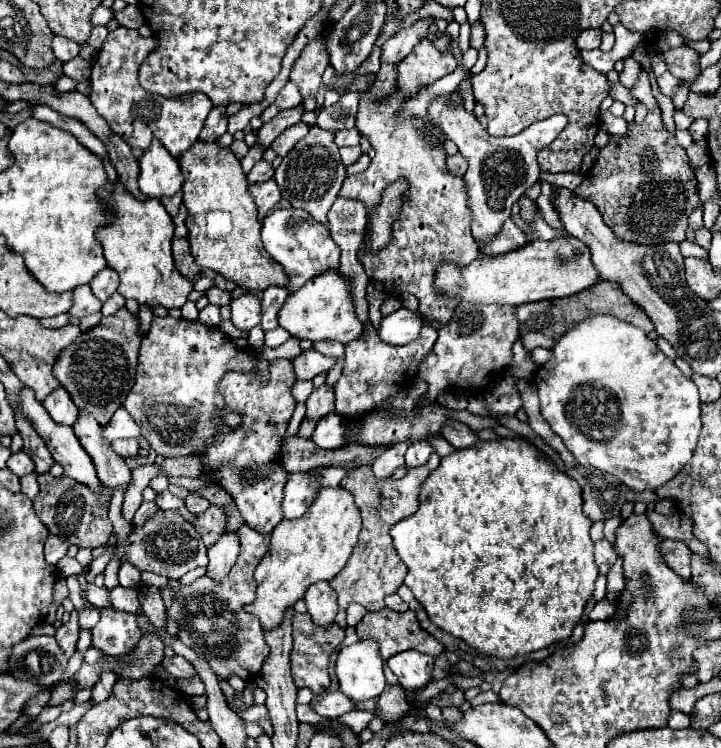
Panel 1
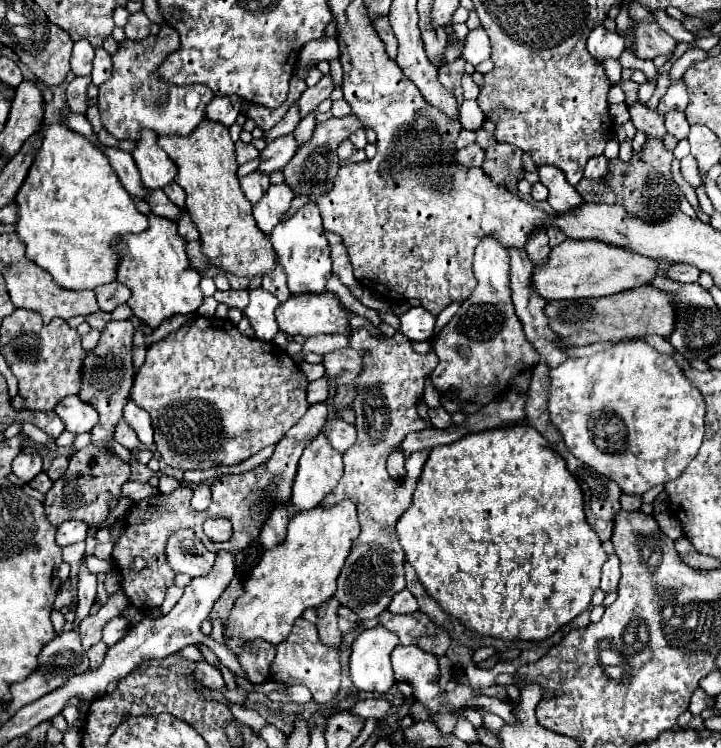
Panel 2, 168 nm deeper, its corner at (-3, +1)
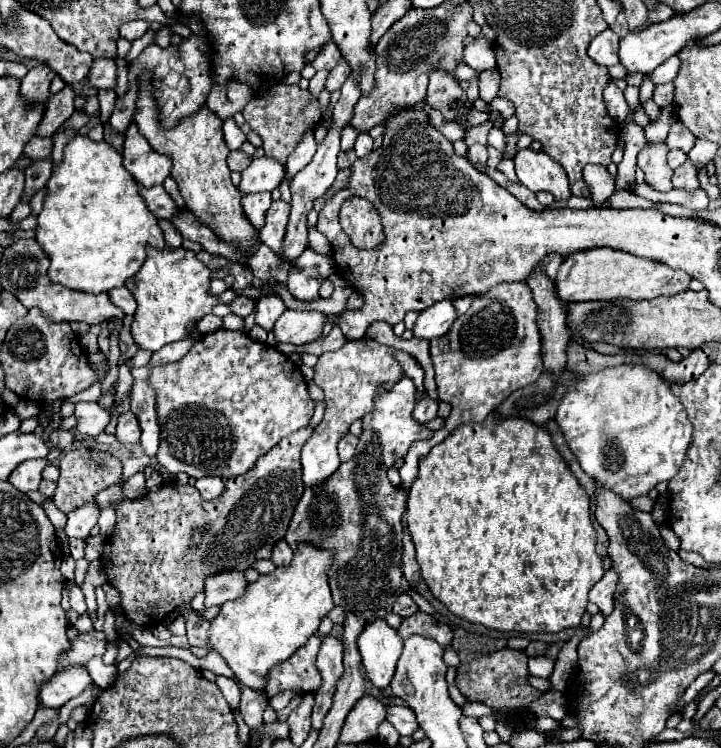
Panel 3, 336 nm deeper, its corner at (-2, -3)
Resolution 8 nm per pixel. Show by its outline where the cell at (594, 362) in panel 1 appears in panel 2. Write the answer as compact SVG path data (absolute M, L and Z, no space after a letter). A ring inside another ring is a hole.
M623 338L623 340L615 342L611 348L605 348L605 350L601 350L601 352L589 356L589 358L567 358L567 362L553 368L551 370L551 386L549 386L547 408L549 408L553 424L559 428L559 432L561 432L567 448L571 450L571 454L575 458L579 458L581 462L585 462L587 466L591 466L593 470L597 470L599 474L615 480L625 494L643 494L643 492L647 492L649 488L653 488L657 484L667 484L669 480L677 478L687 468L687 464L697 456L697 450L699 450L701 440L703 440L703 430L705 430L705 424L703 424L705 402L703 402L703 396L699 394L699 390L691 384L691 380L675 364L675 360L671 356L659 354L643 338Z

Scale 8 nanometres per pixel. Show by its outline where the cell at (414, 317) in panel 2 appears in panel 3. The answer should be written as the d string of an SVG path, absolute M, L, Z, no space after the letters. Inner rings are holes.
M436 302L434 306L420 312L412 332L416 338L428 338L428 340L436 336L444 336L456 318L458 316L452 302Z

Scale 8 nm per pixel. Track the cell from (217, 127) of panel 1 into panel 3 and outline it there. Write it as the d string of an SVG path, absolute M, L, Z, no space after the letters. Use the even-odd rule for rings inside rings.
M228 82L226 86L214 84L208 94L206 106L210 110L214 110L220 118L228 118L228 116L234 116L236 112L240 112L250 102L252 96L254 94L252 94L250 86L240 84L240 82Z

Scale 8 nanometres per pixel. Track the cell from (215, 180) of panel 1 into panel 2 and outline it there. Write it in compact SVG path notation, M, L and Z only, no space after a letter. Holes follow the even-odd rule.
M205 120L199 128L187 136L159 136L159 146L171 156L179 172L175 182L187 194L187 212L201 234L201 246L207 260L235 276L263 276L275 270L275 252L269 238L257 228L251 214L251 202L247 202L239 178L235 144L229 138L229 130L219 122Z

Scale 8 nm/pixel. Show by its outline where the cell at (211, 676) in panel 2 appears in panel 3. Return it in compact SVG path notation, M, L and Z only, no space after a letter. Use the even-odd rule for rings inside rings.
M218 676L216 686L218 686L220 692L224 694L226 702L230 704L230 708L236 710L236 708L240 706L240 696L242 696L242 690L240 690L238 682L234 682L232 678L226 678L226 676Z

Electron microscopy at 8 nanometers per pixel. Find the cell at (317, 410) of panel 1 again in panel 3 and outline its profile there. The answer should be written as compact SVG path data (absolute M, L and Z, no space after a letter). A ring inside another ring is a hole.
M302 428L274 446L264 458L256 462L252 470L238 478L226 480L226 490L216 500L204 500L194 486L180 486L176 482L164 482L156 492L148 492L136 500L122 500L116 506L114 534L106 540L102 564L108 582L118 590L124 616L140 626L152 628L168 618L170 610L184 602L190 602L198 592L204 592L206 574L218 574L222 570L246 572L254 562L270 558L272 548L280 542L288 530L294 506L298 504L304 482L300 466L300 450L310 438L312 428ZM198 528L206 528L198 544L192 544L192 534Z

